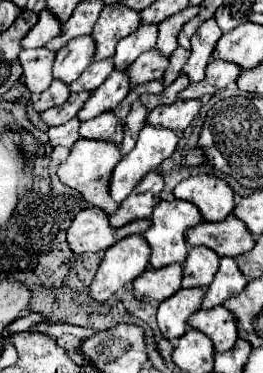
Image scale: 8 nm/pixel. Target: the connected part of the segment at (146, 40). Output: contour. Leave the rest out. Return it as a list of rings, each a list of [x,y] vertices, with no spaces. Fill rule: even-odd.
[[[140,25],[136,33],[124,37],[116,45],[114,53],[114,69],[126,69],[138,55],[144,51],[150,51],[156,47],[156,37],[158,37],[158,27],[156,25]]]

